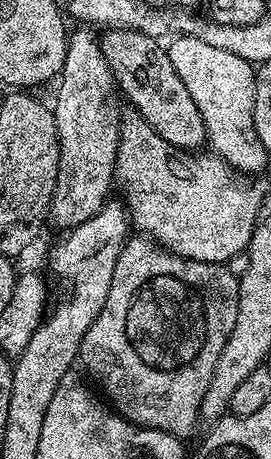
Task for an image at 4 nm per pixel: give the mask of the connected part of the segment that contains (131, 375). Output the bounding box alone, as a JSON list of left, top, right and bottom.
[78,233,239,441]

